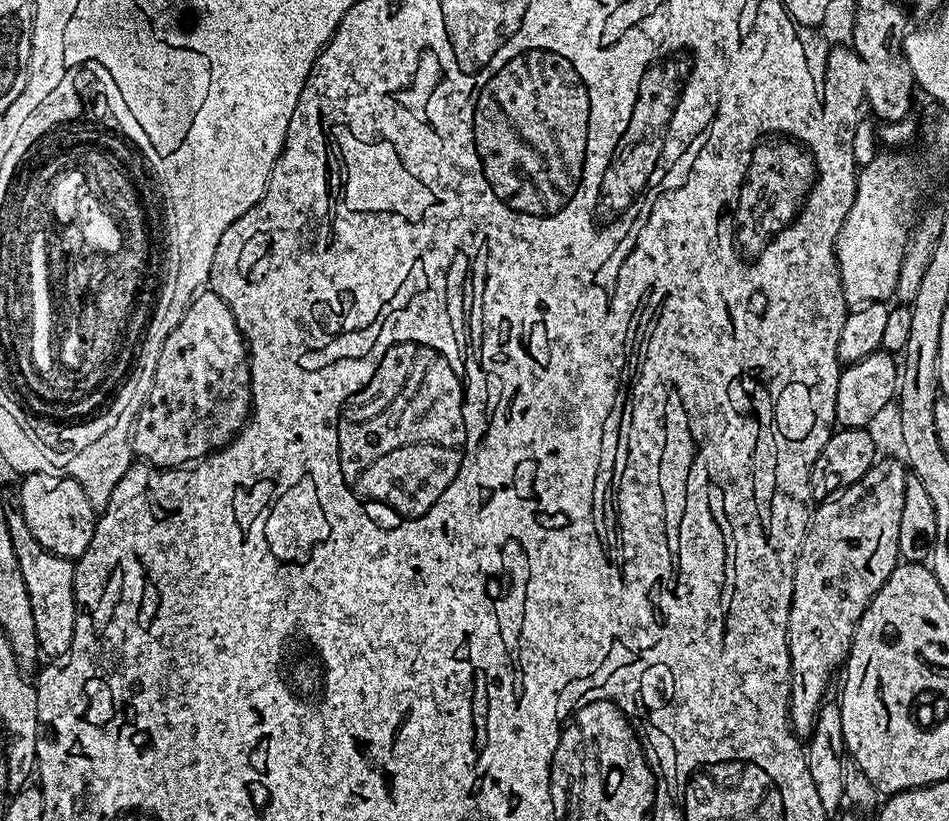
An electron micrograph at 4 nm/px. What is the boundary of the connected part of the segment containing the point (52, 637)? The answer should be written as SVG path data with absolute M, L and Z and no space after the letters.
M19 507L8 509L8 525L10 526L10 542L13 543L18 564L25 579L26 591L29 594L31 609L34 614L34 628L37 642L44 640L40 652L48 648L43 655L48 658L67 657L76 625L76 589L74 587L74 564L71 559L64 559L54 553L47 552L35 541L30 528L26 524Z

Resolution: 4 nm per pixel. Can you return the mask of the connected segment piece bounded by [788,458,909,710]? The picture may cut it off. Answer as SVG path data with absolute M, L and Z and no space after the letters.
M877 459L858 482L847 485L833 500L828 500L806 524L804 541L796 559L792 605L788 615L788 653L792 663L791 707L819 709L824 687L832 671L845 663L856 626L864 617L870 602L882 590L896 565L901 563L898 536L902 526L902 502L909 473L899 459Z

